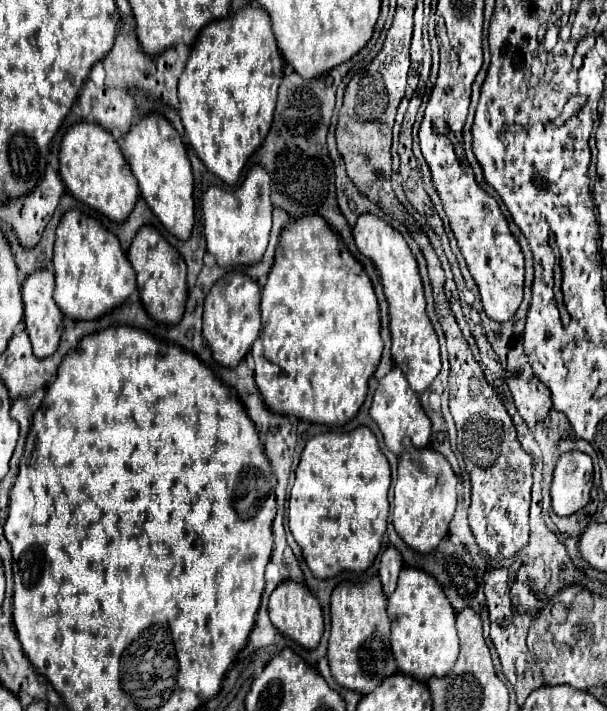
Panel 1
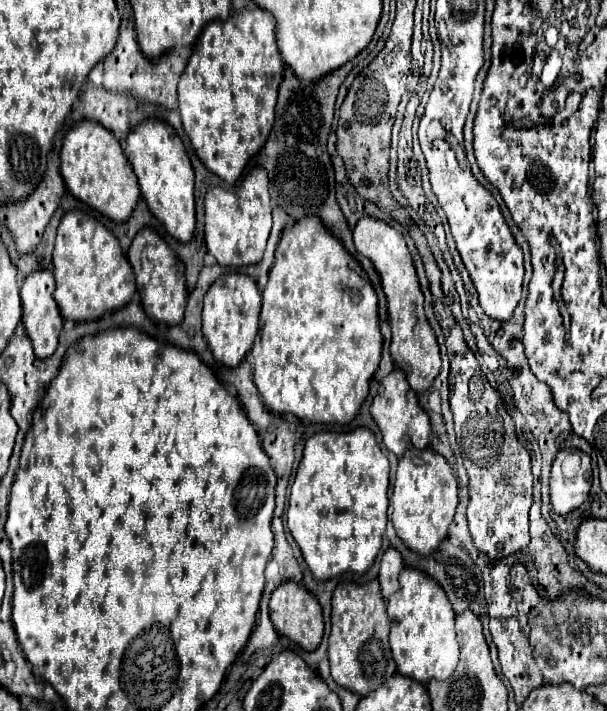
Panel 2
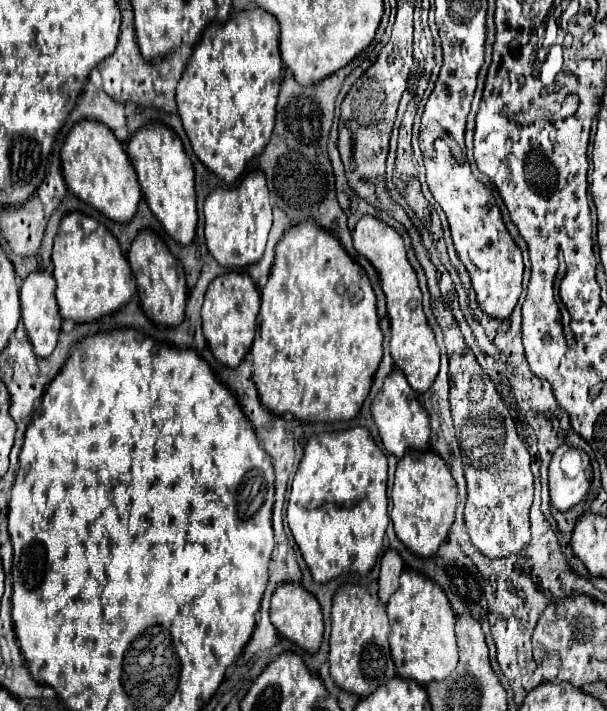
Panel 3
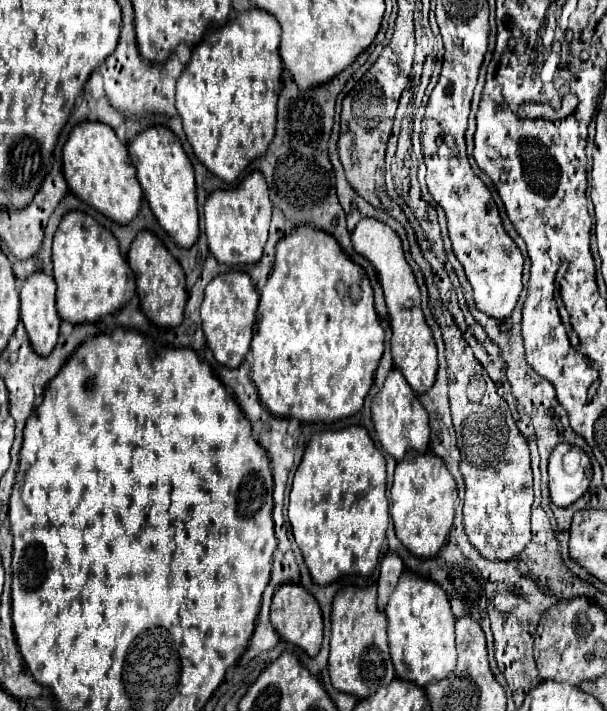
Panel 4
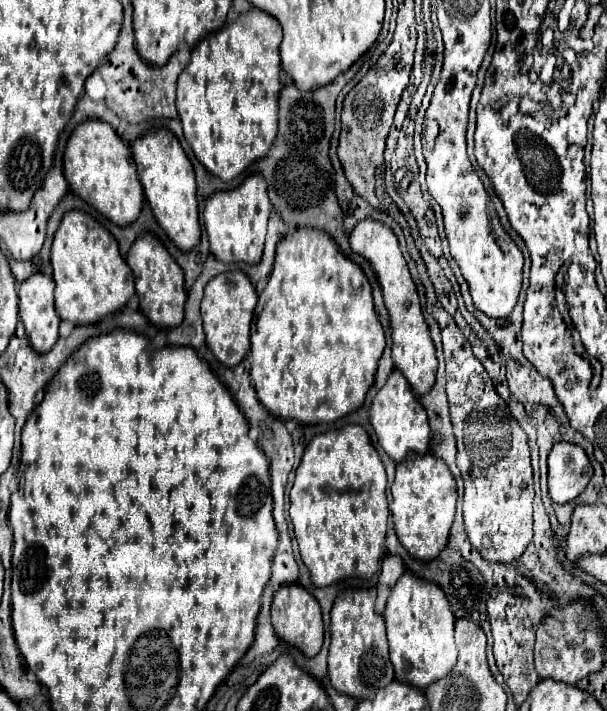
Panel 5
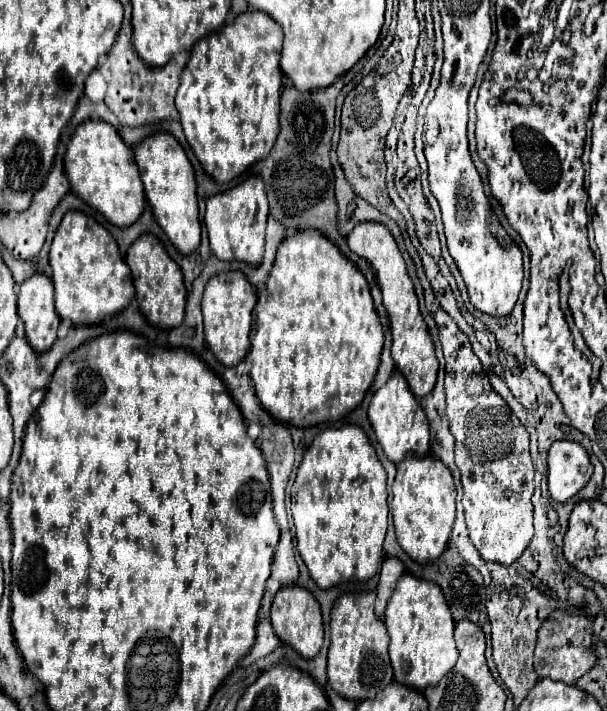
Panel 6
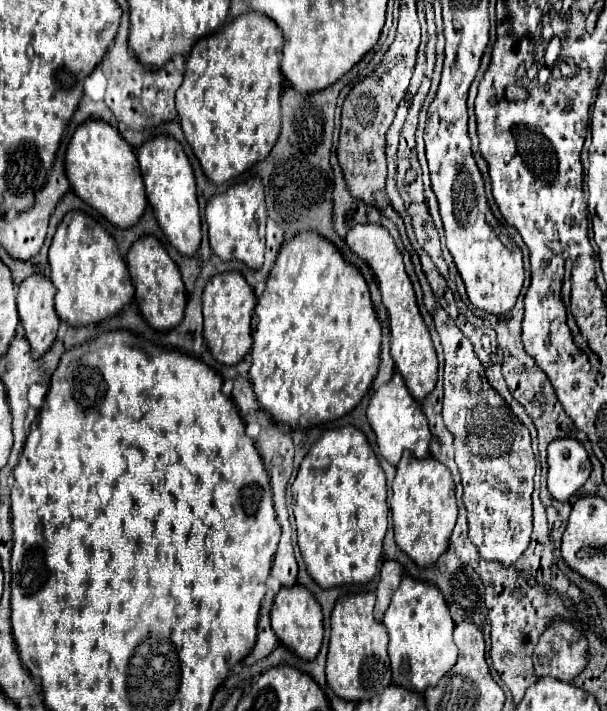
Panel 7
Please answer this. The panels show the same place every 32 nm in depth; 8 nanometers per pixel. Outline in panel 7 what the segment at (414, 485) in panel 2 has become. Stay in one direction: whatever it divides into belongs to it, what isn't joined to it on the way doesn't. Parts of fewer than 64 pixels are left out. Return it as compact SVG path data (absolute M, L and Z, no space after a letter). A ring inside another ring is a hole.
M410 452L400 460L392 482L390 512L394 522L394 540L420 568L432 566L450 544L450 534L458 518L456 488L450 470L436 458L416 460Z

